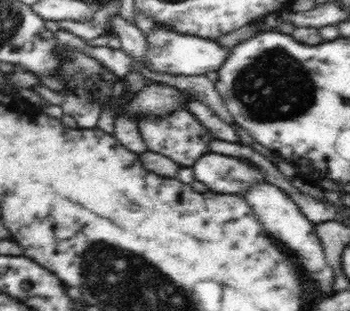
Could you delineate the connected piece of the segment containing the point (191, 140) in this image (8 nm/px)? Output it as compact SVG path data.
M186 108L174 110L171 114L163 116L142 116L137 124L146 149L173 159L179 166L194 165L200 157L209 152L208 145L215 139L214 134L200 124L199 118L194 117Z

